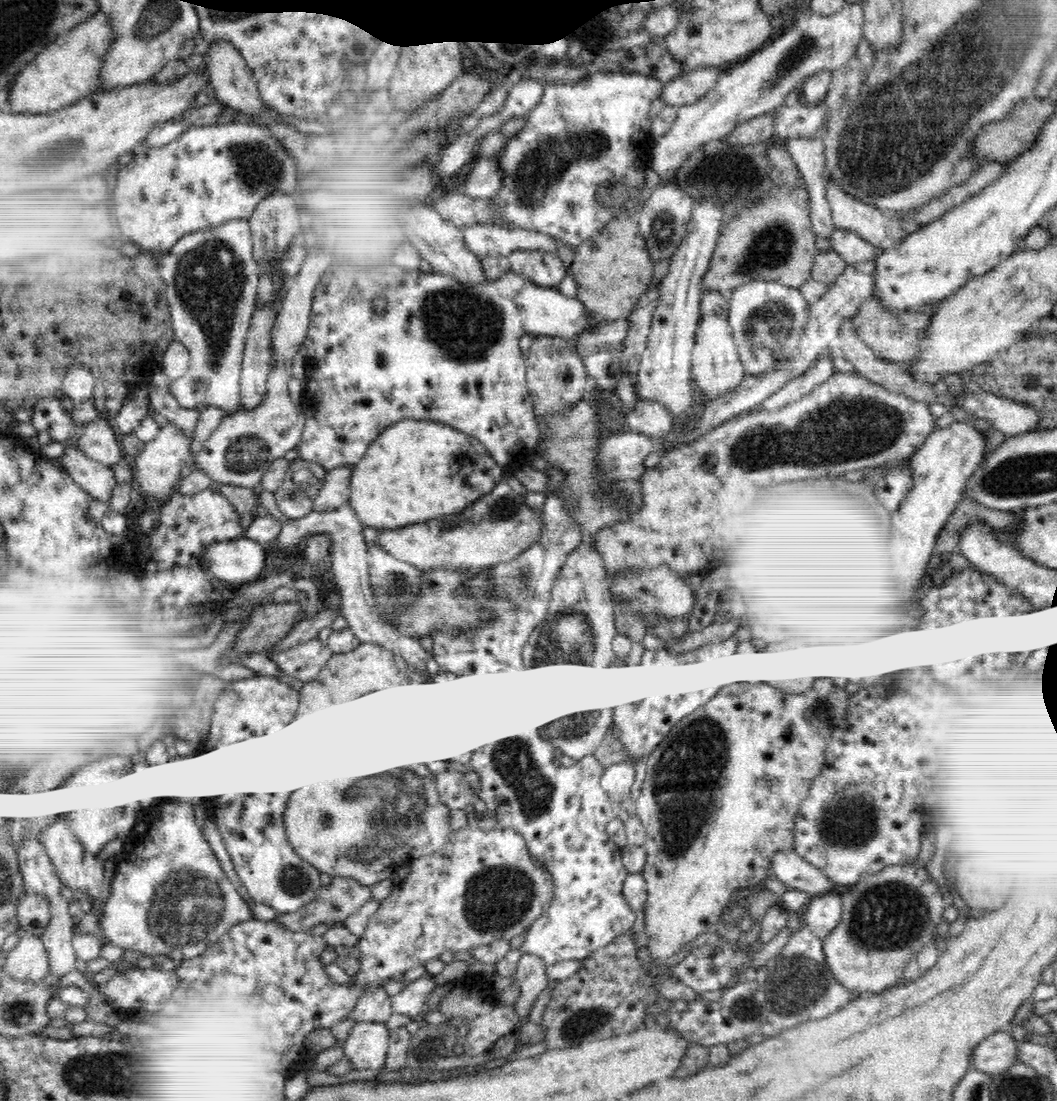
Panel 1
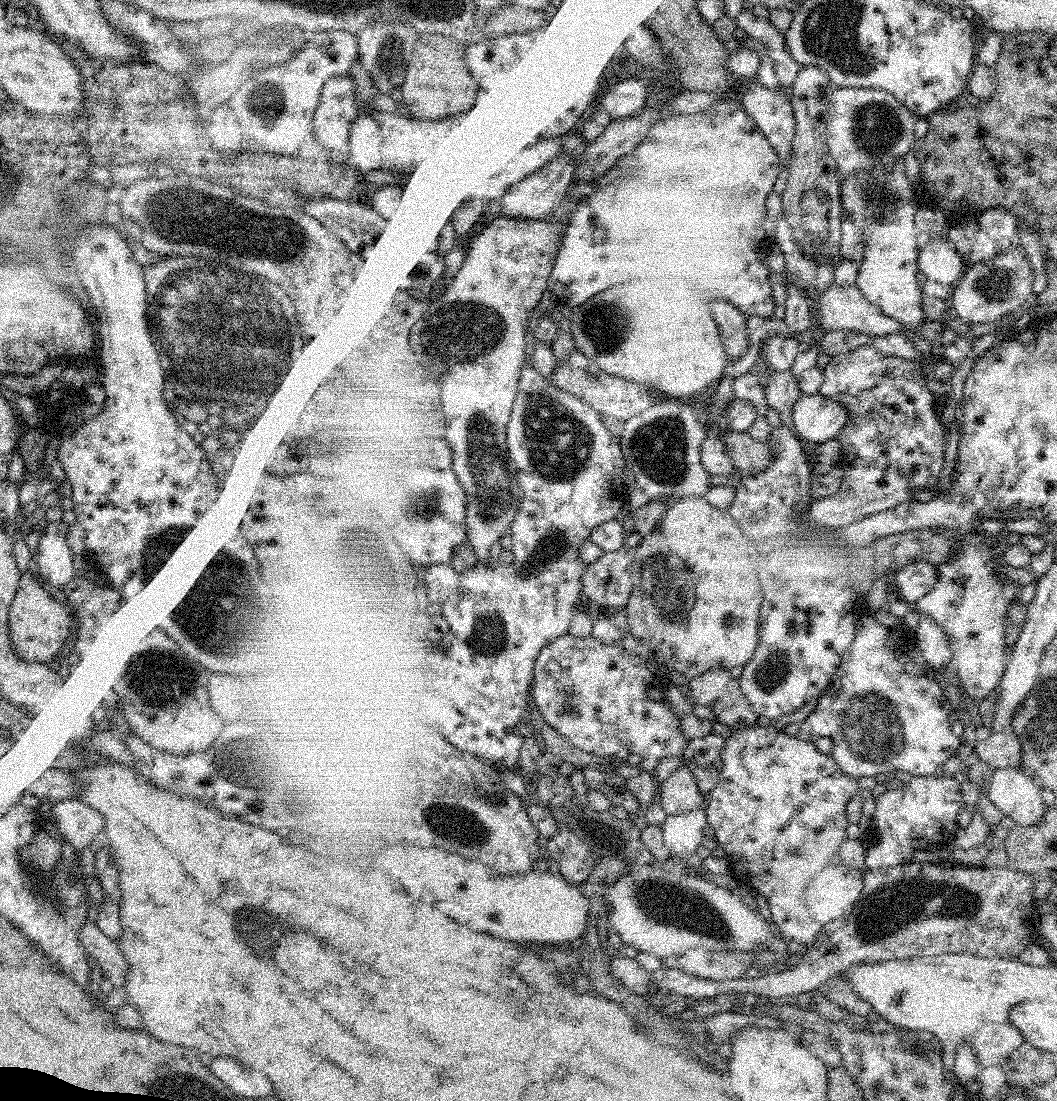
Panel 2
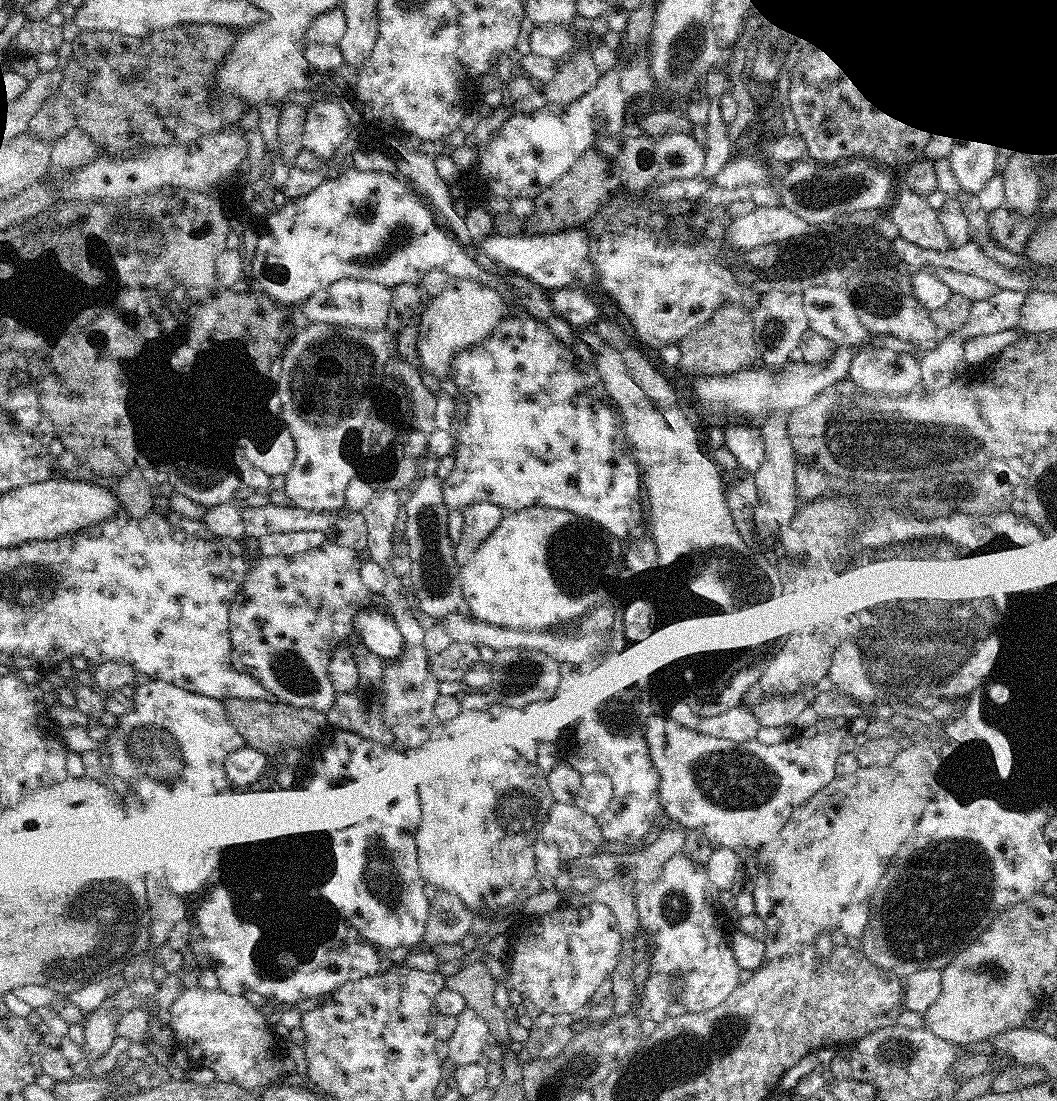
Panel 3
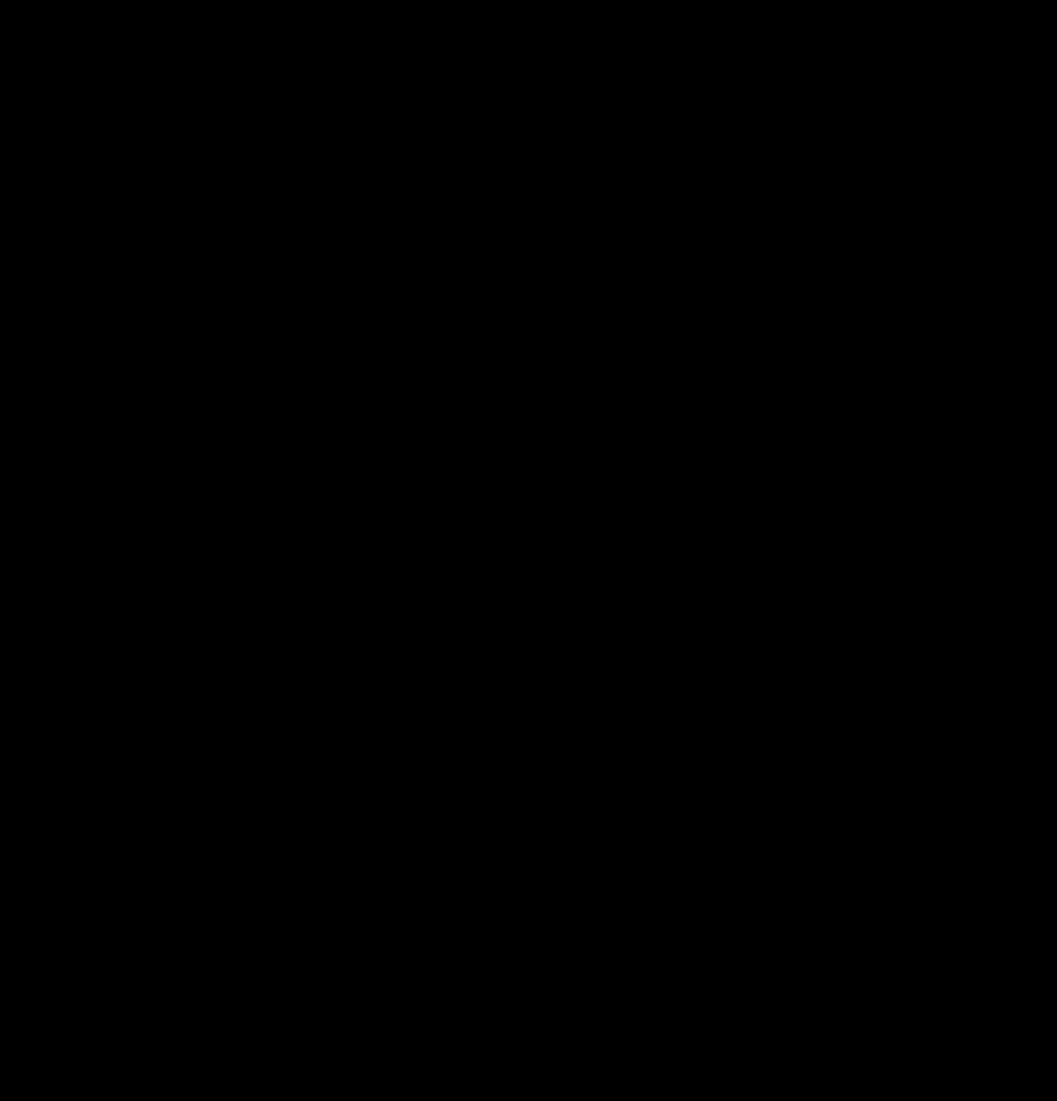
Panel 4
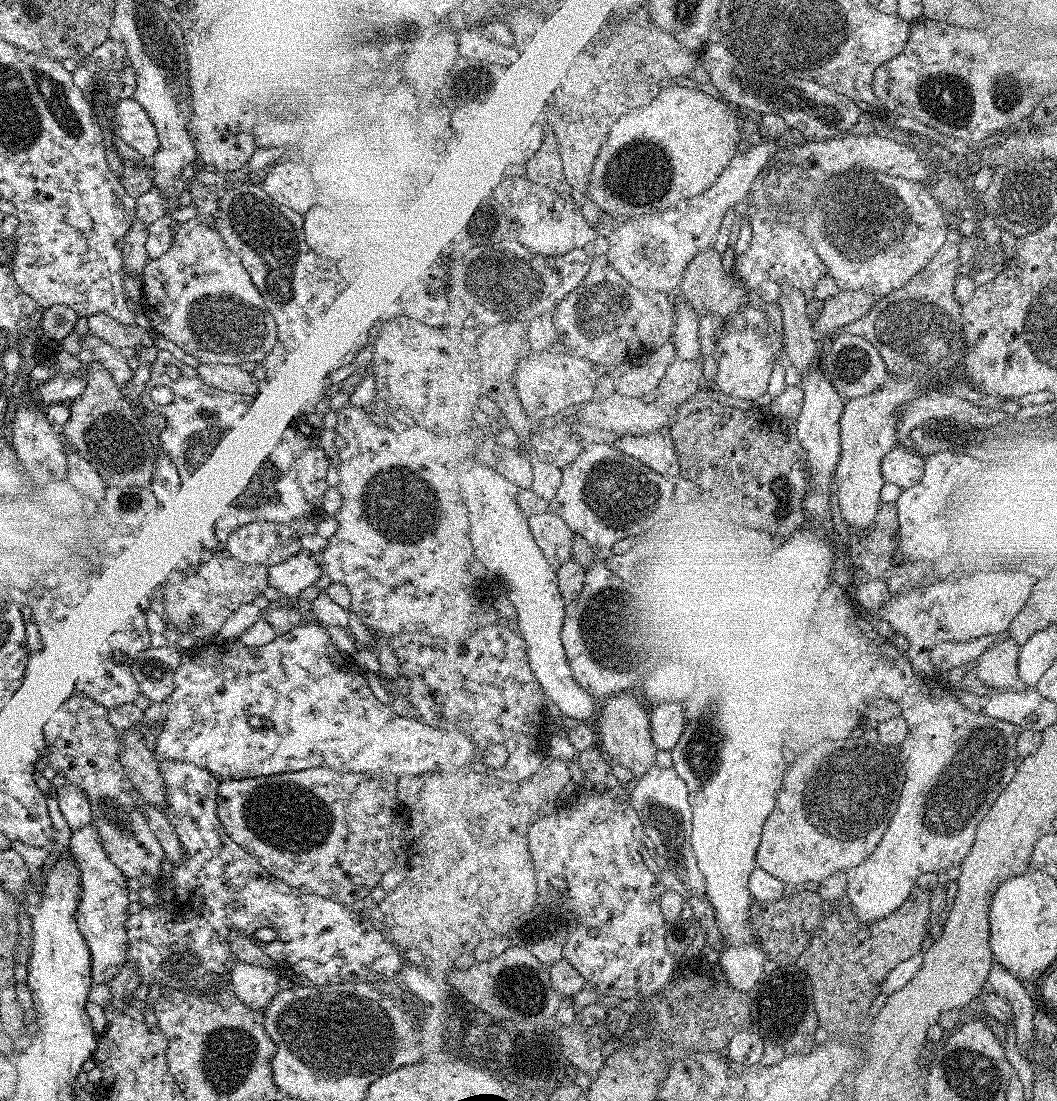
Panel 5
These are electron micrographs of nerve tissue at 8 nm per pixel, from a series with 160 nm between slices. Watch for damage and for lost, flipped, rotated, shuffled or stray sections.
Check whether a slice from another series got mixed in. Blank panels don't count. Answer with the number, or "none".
5

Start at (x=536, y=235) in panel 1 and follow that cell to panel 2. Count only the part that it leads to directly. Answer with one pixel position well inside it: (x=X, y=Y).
(x=624, y=98)

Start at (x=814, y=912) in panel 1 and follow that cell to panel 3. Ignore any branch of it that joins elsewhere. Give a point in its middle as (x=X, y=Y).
(x=922, y=988)

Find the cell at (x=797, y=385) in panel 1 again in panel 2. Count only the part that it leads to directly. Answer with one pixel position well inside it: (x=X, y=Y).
(x=224, y=134)

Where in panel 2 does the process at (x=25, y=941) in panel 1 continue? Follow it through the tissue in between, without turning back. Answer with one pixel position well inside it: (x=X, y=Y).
(x=1016, y=794)

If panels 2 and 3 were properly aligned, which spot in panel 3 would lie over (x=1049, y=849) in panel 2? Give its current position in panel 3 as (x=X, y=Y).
(x=84, y=1040)

